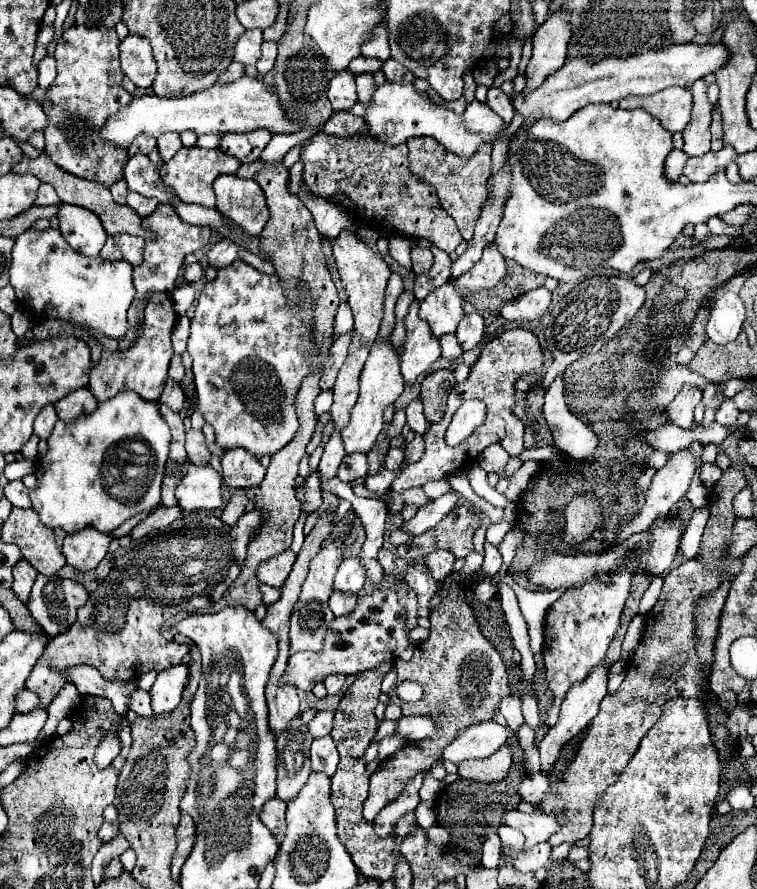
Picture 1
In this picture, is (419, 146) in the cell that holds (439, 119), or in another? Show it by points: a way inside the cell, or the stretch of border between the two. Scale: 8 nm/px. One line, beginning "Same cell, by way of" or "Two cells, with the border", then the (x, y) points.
Two cells, with the border (406, 144), (406, 141), (412, 137), (433, 137), (448, 151), (455, 153), (458, 157), (465, 160), (475, 155), (482, 145), (492, 144)

